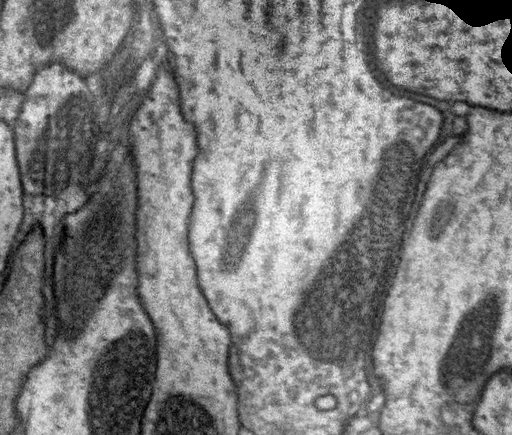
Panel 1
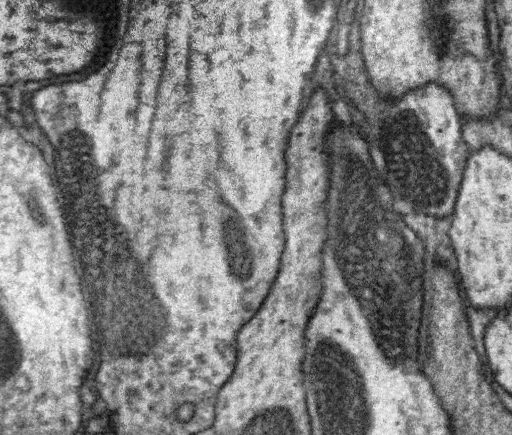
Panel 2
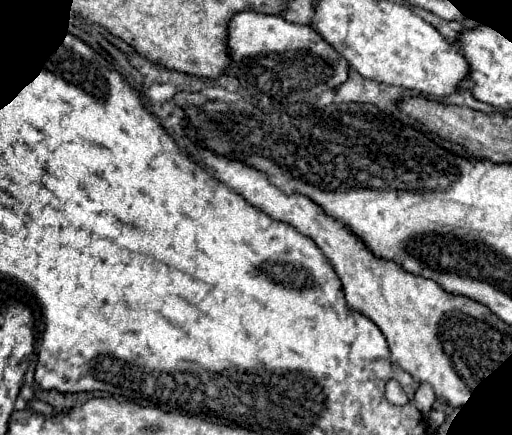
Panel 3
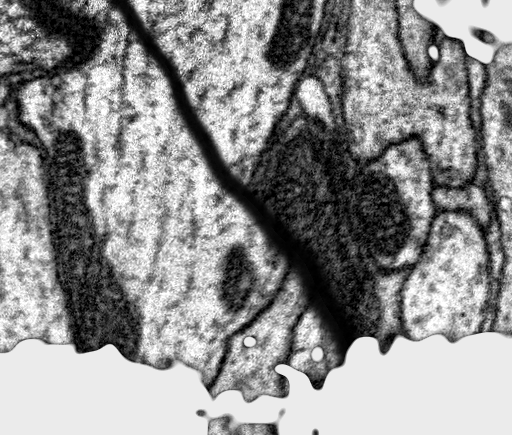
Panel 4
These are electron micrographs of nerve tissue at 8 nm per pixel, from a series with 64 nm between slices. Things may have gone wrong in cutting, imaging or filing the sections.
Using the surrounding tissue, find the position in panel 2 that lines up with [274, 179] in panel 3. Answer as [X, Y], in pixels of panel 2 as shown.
[318, 207]

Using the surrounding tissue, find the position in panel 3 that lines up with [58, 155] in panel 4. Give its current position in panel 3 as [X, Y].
[111, 384]

